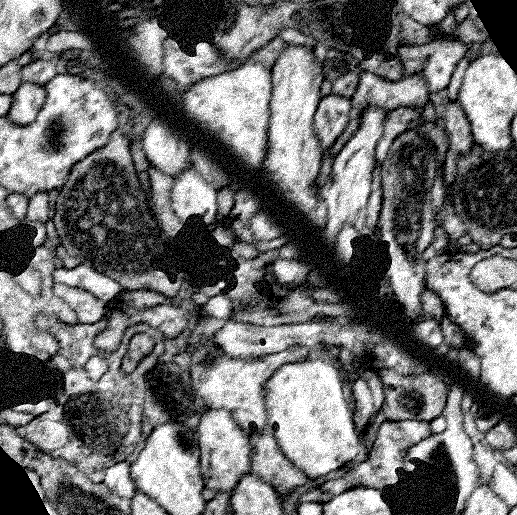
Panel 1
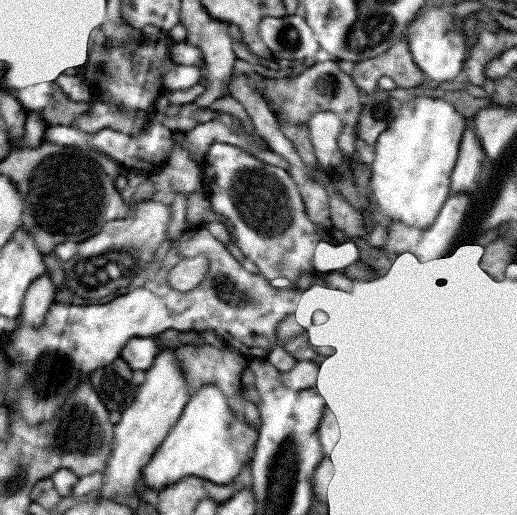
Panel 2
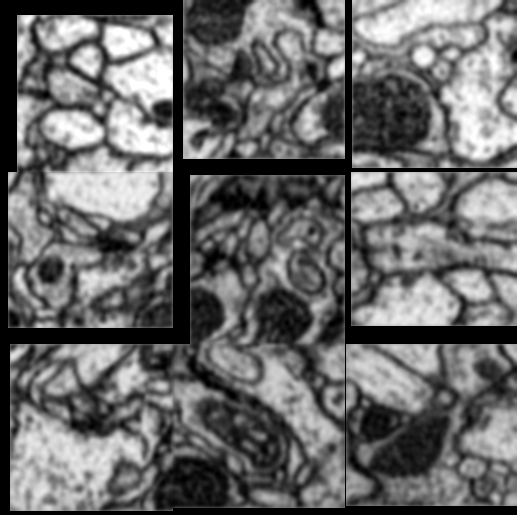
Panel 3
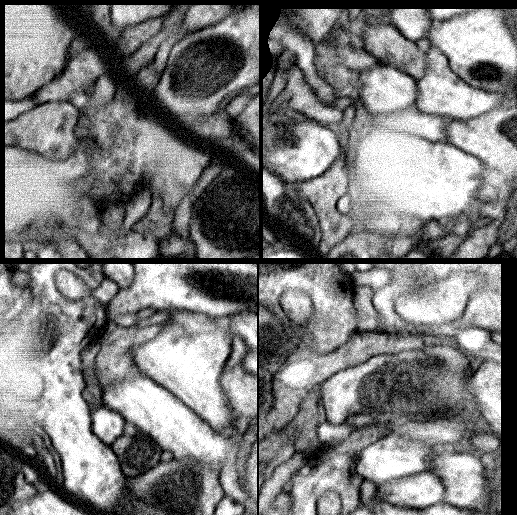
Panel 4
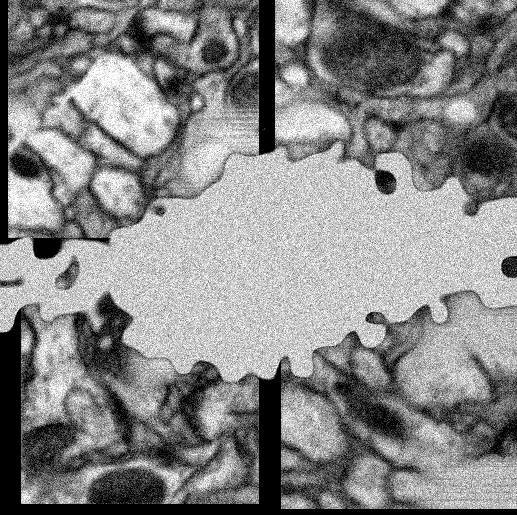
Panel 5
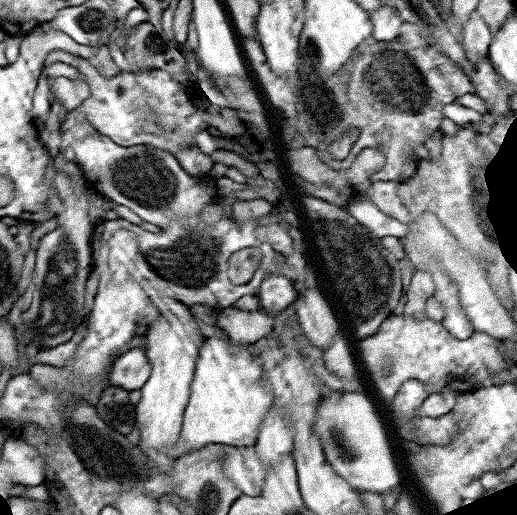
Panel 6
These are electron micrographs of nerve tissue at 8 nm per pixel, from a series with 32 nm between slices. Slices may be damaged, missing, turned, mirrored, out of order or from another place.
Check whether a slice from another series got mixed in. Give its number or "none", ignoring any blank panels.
none

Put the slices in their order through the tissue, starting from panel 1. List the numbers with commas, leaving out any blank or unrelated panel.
1, 6, 3, 5, 4, 2

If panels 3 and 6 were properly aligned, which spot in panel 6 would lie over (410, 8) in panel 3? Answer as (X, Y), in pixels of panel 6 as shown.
(463, 256)

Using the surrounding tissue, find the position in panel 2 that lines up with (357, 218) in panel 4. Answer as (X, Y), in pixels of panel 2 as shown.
(372, 97)

